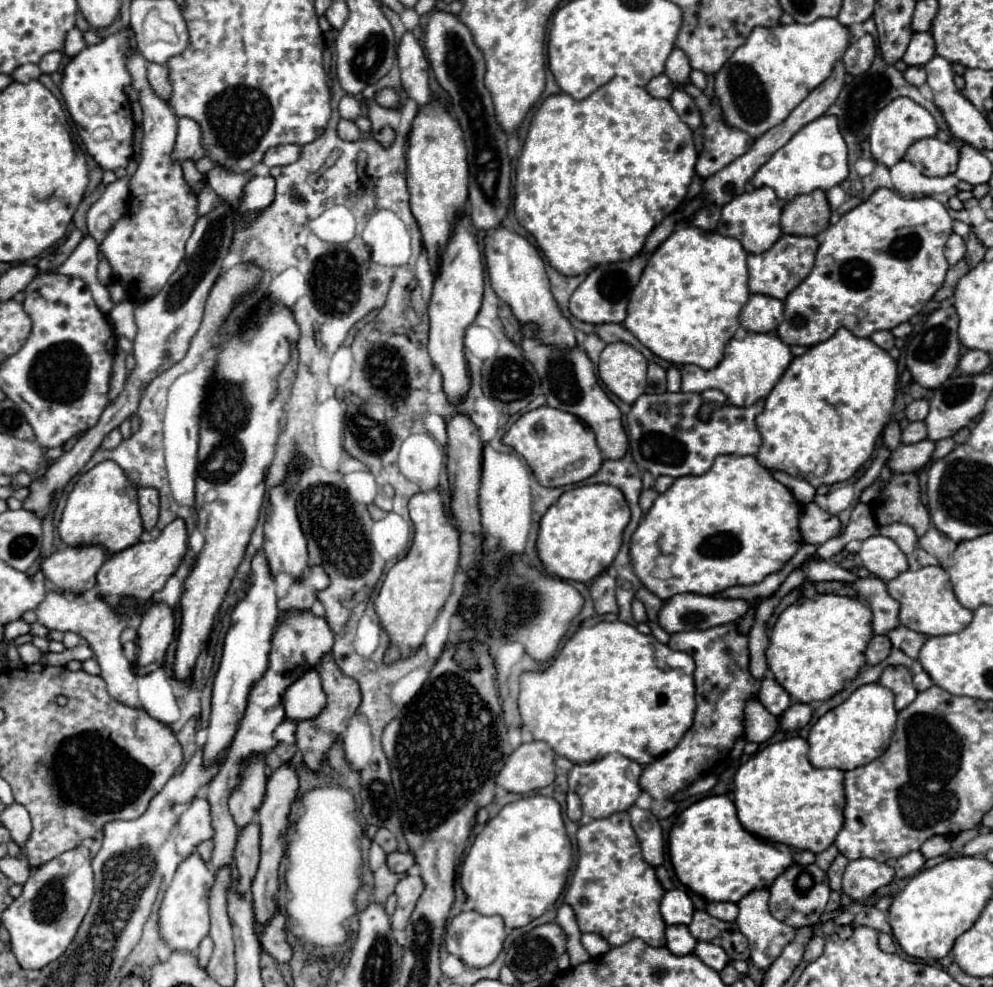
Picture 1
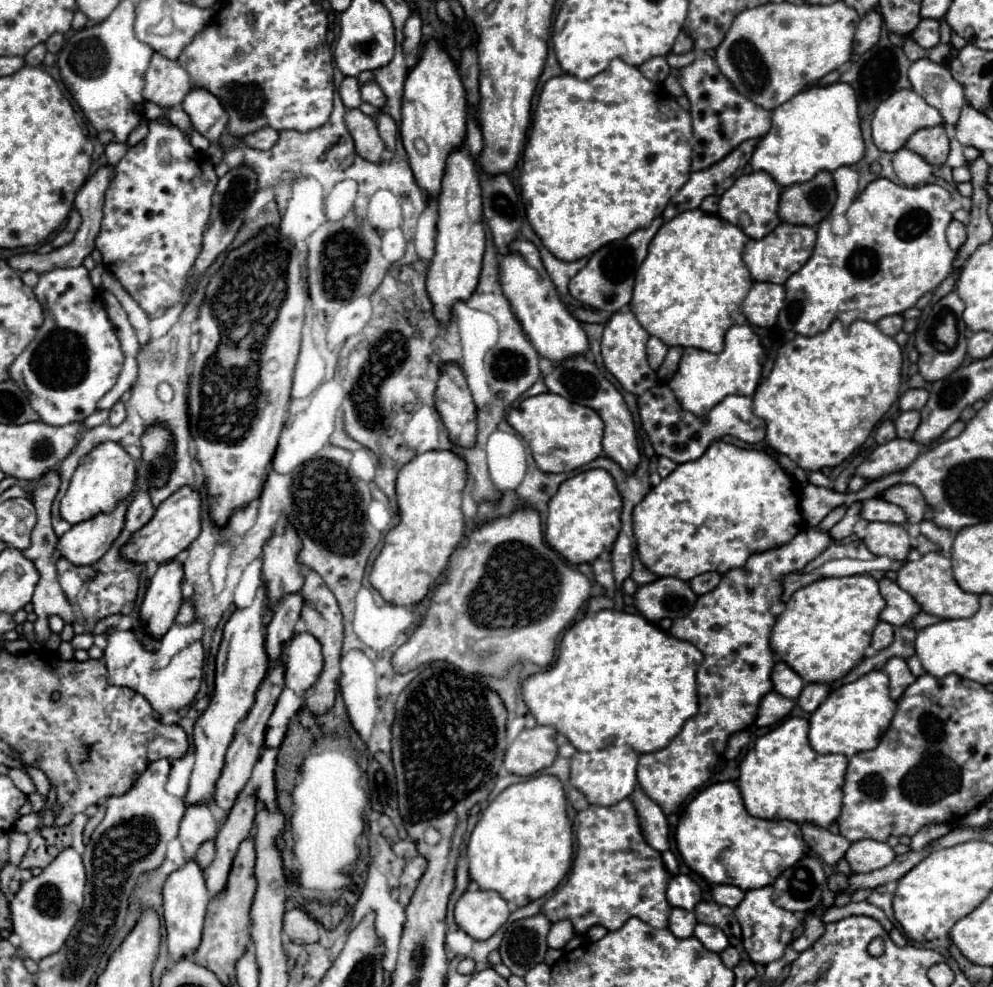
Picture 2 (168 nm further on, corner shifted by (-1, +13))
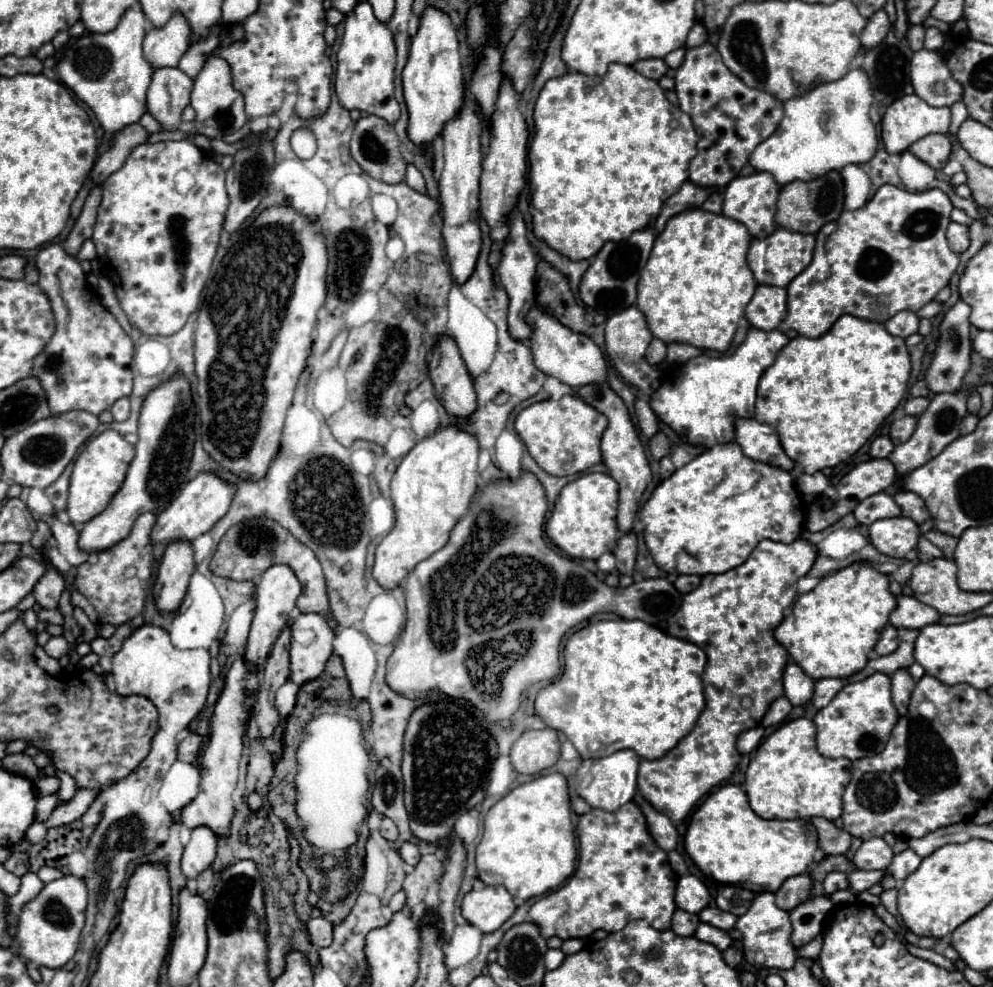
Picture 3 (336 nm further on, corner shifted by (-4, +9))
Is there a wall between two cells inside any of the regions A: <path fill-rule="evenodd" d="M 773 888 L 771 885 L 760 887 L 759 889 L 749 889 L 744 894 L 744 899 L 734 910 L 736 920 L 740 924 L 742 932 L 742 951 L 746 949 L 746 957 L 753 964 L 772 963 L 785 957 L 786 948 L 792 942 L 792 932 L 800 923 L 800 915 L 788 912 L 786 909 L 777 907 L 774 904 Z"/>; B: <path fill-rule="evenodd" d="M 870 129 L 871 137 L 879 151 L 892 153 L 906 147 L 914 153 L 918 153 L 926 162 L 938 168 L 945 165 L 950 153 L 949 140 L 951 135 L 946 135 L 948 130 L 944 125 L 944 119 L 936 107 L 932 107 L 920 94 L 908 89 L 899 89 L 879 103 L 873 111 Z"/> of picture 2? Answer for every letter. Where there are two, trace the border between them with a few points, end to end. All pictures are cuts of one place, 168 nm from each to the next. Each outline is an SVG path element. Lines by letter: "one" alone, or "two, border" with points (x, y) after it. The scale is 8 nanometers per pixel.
A: one
B: two, border (943, 125), (935, 124), (919, 128), (904, 143), (905, 145)

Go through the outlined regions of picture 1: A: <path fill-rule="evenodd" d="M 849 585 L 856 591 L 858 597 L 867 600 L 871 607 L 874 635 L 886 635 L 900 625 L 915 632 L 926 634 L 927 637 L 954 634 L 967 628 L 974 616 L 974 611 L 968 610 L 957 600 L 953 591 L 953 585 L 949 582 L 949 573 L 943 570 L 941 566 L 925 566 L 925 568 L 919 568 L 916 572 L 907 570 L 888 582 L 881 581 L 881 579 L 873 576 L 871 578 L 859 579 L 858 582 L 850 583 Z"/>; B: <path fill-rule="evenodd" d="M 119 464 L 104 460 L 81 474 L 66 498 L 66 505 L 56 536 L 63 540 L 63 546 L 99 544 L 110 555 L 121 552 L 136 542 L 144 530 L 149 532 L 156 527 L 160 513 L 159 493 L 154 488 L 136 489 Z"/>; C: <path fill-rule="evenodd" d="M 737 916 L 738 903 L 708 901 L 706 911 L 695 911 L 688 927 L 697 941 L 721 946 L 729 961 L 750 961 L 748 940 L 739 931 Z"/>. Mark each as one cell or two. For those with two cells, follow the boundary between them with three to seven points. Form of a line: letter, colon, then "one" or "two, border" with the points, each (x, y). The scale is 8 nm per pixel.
A: two, border (887, 582), (885, 584), (887, 592), (899, 605), (898, 617), (900, 624)
B: two, border (138, 489), (138, 512), (144, 529)
C: two, border (705, 911), (712, 917), (726, 921), (735, 921)

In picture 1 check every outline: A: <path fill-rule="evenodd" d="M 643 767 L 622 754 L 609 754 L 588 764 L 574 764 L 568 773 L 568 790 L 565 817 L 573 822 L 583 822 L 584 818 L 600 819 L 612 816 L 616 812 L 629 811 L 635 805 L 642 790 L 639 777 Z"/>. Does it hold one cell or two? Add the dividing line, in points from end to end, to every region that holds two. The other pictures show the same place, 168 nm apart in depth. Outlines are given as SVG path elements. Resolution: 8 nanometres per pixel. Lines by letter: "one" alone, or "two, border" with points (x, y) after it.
A: two, border (569, 791), (572, 791), (579, 798), (581, 810), (585, 817)

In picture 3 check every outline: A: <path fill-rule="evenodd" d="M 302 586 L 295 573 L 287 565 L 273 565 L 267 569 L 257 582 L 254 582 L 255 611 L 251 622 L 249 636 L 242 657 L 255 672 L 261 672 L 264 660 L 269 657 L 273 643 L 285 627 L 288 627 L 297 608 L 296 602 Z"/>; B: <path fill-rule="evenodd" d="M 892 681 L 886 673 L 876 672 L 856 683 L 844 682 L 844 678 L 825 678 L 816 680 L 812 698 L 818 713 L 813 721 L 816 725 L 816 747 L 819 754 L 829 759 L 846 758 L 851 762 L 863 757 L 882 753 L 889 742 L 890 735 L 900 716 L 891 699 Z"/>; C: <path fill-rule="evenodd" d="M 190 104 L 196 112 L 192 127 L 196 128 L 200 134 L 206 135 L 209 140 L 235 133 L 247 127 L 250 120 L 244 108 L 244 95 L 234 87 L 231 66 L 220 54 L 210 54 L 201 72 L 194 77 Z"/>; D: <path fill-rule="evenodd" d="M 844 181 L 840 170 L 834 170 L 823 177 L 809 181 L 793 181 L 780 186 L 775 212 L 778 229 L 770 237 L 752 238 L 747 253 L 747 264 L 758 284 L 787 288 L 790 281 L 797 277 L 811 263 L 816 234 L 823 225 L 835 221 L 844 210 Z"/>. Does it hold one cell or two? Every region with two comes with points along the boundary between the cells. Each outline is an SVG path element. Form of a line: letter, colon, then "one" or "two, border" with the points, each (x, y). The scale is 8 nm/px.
A: one
B: two, border (845, 683), (828, 703), (817, 709)
C: one
D: two, border (778, 227), (796, 232), (815, 234)

